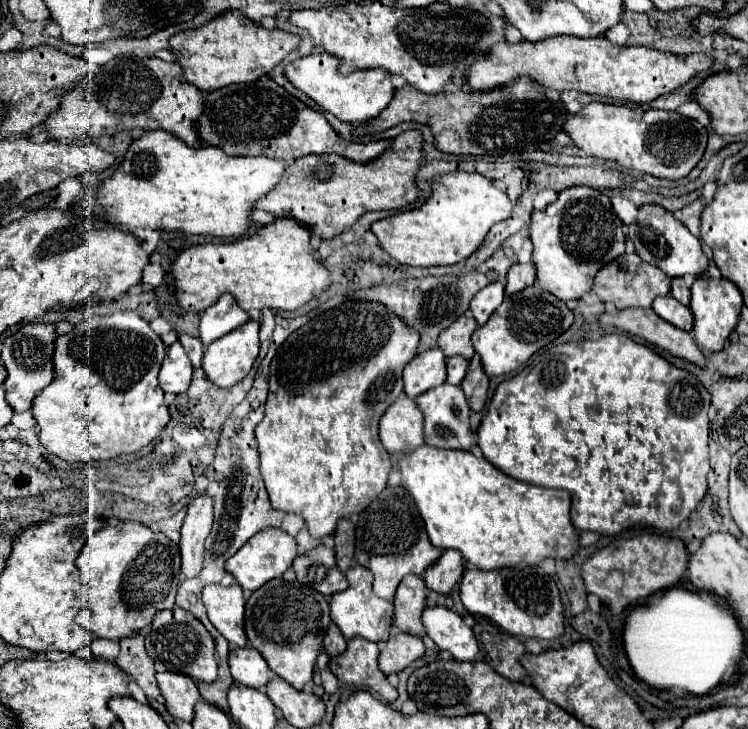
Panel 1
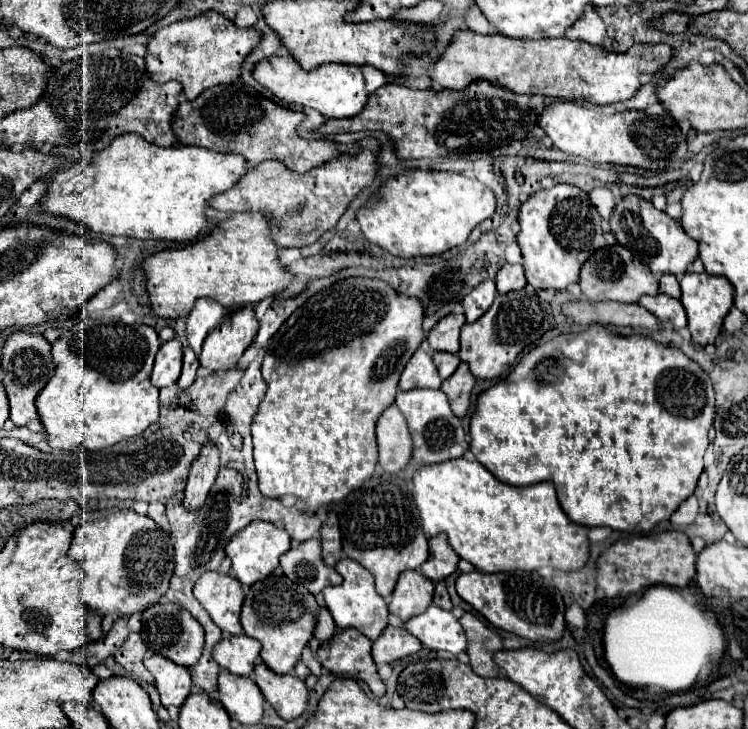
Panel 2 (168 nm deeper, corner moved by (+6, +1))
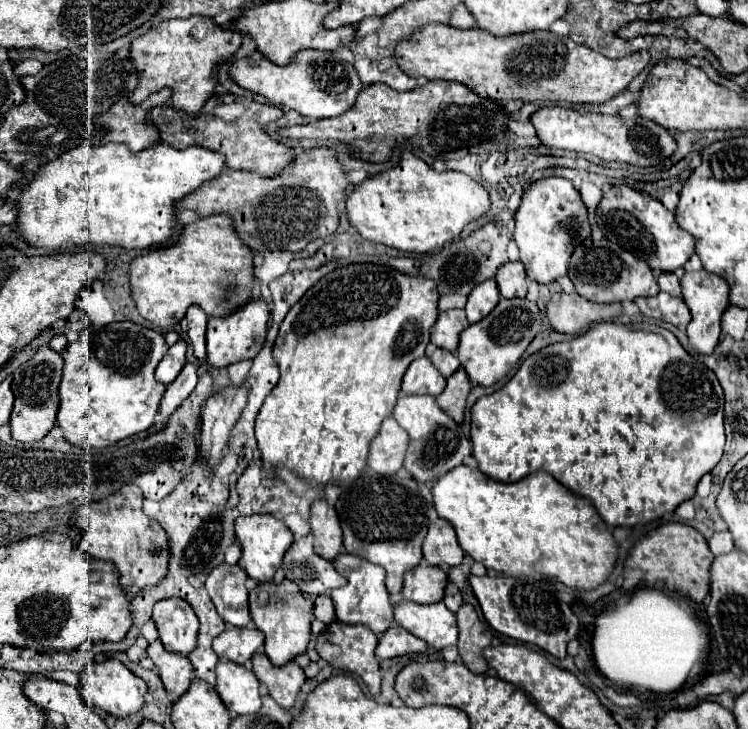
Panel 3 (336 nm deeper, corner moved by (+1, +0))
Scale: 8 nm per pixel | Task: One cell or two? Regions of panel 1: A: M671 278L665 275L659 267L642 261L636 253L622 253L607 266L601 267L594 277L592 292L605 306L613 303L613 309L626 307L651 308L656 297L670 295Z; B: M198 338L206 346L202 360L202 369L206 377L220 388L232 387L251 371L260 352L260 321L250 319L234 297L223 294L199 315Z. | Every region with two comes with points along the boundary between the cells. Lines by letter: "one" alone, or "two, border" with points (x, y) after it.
A: one
B: two, border (249, 317), (241, 325), (216, 338), (206, 346)

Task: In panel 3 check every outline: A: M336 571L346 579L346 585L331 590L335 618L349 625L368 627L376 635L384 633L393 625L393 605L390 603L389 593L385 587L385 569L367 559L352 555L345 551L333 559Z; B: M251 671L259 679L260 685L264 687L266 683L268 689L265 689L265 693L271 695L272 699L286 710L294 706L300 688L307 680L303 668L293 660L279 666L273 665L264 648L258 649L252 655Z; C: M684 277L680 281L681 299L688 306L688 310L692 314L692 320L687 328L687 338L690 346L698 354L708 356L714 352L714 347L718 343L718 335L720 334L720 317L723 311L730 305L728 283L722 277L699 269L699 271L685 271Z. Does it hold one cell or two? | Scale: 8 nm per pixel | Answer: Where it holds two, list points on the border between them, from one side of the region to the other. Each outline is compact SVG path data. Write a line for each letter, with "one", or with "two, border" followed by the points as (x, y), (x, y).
A: one
B: one
C: one

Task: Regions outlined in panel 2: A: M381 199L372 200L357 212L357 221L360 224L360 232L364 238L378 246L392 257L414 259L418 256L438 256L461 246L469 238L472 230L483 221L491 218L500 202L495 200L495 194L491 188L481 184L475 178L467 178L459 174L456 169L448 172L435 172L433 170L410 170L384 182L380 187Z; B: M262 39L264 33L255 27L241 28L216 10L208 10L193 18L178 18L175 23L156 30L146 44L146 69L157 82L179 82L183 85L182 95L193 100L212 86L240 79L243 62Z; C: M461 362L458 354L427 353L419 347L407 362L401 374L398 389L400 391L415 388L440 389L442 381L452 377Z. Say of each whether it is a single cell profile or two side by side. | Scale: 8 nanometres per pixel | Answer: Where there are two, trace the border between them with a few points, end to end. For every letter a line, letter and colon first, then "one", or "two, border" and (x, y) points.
A: one
B: one
C: two, border (432, 353), (432, 361), (438, 371), (438, 376), (442, 380)

